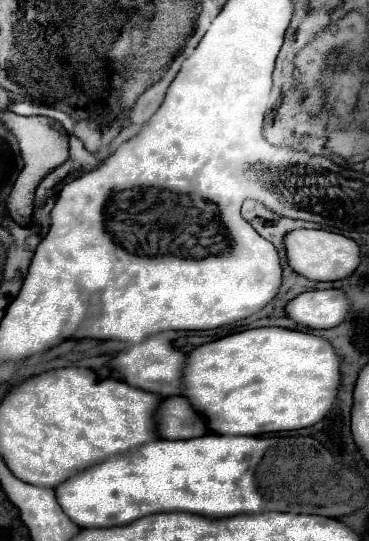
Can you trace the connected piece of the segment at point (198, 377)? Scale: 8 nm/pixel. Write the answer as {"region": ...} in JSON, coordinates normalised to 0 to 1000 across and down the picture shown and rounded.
{"region":[[[764,604],[667,608],[553,634],[509,652],[499,734],[553,771],[558,789],[585,804],[721,804],[818,793],[873,778],[894,760],[921,712],[916,675],[921,667],[911,649],[873,623]]]}

